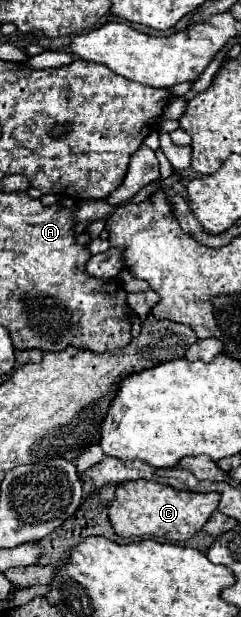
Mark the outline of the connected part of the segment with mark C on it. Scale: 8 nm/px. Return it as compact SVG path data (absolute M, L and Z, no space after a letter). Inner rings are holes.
M127 480L115 490L115 500L109 506L109 522L117 536L123 538L143 538L151 536L167 542L185 542L197 534L209 516L219 506L219 494L199 494L189 490L175 490L151 480Z

